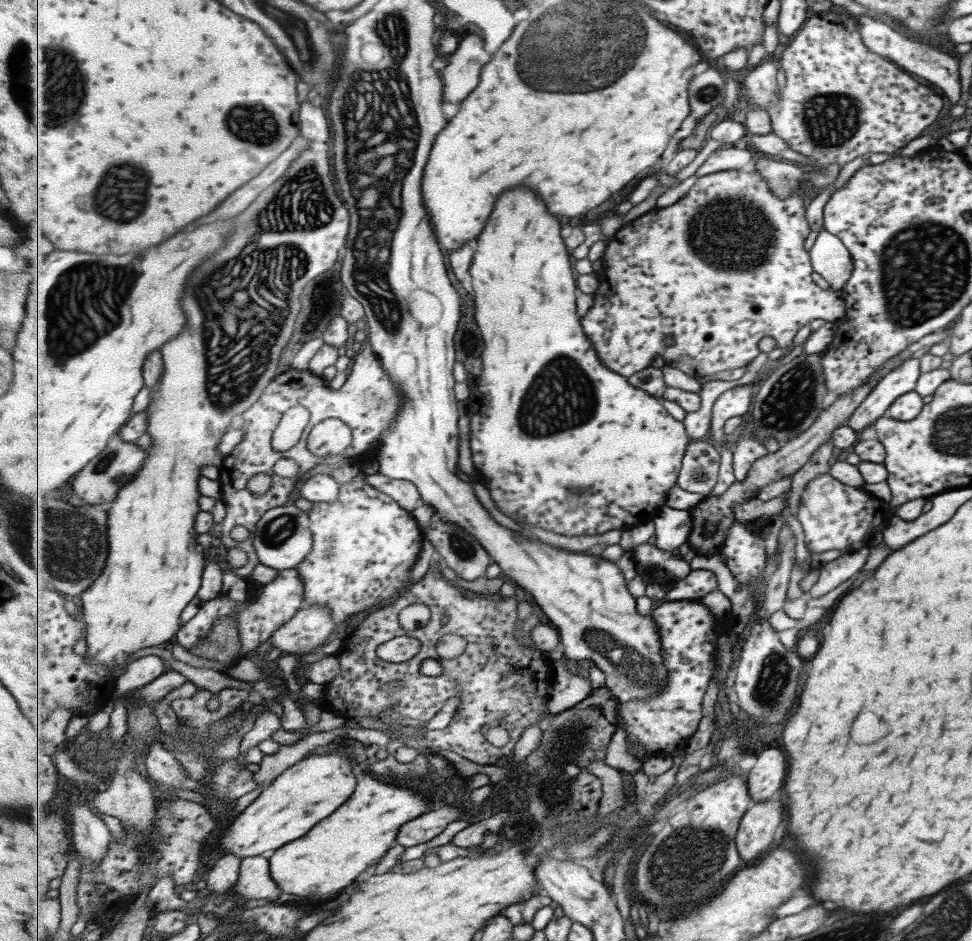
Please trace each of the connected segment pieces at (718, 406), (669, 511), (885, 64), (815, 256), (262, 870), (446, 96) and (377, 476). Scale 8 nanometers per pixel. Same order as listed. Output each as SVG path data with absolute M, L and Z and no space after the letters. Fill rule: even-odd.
M754 384L738 385L726 390L716 400L713 407L712 430L709 439L713 443L720 443L725 438L725 422L729 418L749 414L752 410L753 391L757 388Z
M664 506L659 517L653 519L656 536L653 542L659 549L669 553L688 543L693 532L693 515L690 510L678 510Z
M828 10L808 17L799 27L799 31L795 34L791 44L777 55L780 65L786 74L786 85L781 90L781 102L768 110L772 120L772 132L785 140L792 150L797 151L797 154L806 156L813 167L824 166L825 164L845 165L850 160L862 159L870 154L889 154L894 156L907 142L917 138L919 132L925 130L937 118L939 110L943 108L941 98L934 94L928 85L917 83L908 74L904 74L903 71L898 70L893 62L865 48L861 37L859 37L857 15L849 13L846 10Z
M825 229L818 230L816 240L816 245L810 250L811 264L814 265L814 271L829 284L829 289L839 291L852 271L850 254L848 250L842 248L836 238Z
M259 855L244 858L235 889L235 895L241 898L255 900L269 898L275 904L282 895L282 888L272 877L270 856Z
M472 30L469 31L467 36L461 41L457 52L451 55L445 69L441 71L442 79L444 82L443 102L446 103L463 103L473 90L477 88L477 84L481 80L481 71L483 67L489 64L493 59L493 54L487 52L485 48L485 40L481 33Z
M380 472L367 475L366 480L369 480L371 486L374 486L381 492L385 492L391 498L397 500L408 512L417 510L417 507L422 503L418 486L413 481L395 480Z

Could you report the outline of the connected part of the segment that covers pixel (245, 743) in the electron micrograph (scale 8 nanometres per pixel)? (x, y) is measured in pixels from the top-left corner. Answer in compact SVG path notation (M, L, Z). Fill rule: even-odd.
M268 710L261 712L255 720L253 728L246 733L241 740L240 753L237 757L242 764L247 763L247 752L255 746L259 746L263 740L269 740L272 736L283 728L282 718Z

